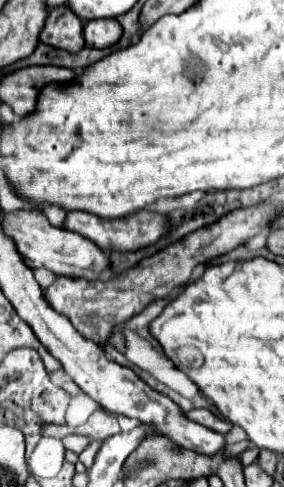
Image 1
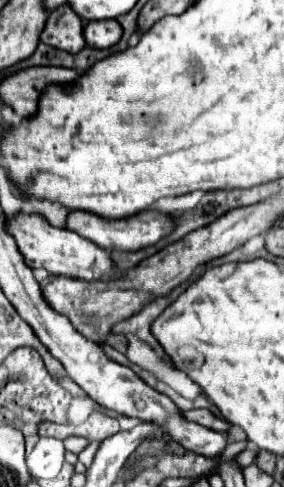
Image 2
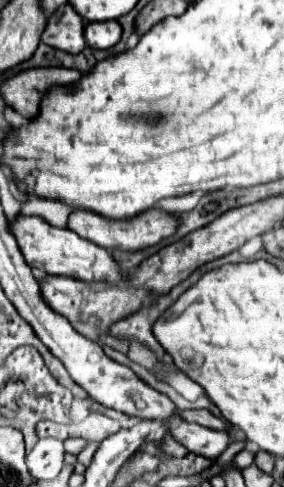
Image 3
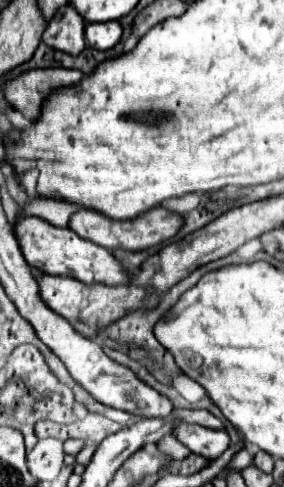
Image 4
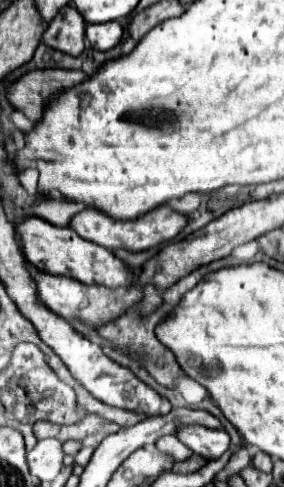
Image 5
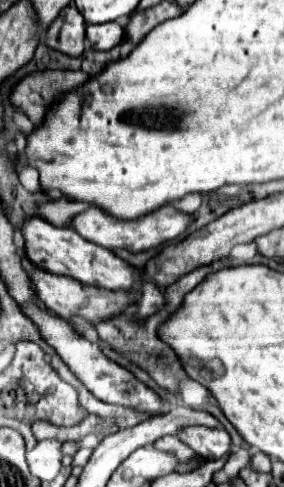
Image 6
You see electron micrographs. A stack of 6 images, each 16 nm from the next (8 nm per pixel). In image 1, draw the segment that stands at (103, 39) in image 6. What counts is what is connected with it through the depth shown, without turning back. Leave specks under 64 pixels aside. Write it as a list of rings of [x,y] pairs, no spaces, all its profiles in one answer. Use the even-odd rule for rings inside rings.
[[[90,20],[84,24],[84,40],[90,48],[110,48],[122,36],[118,20]]]

